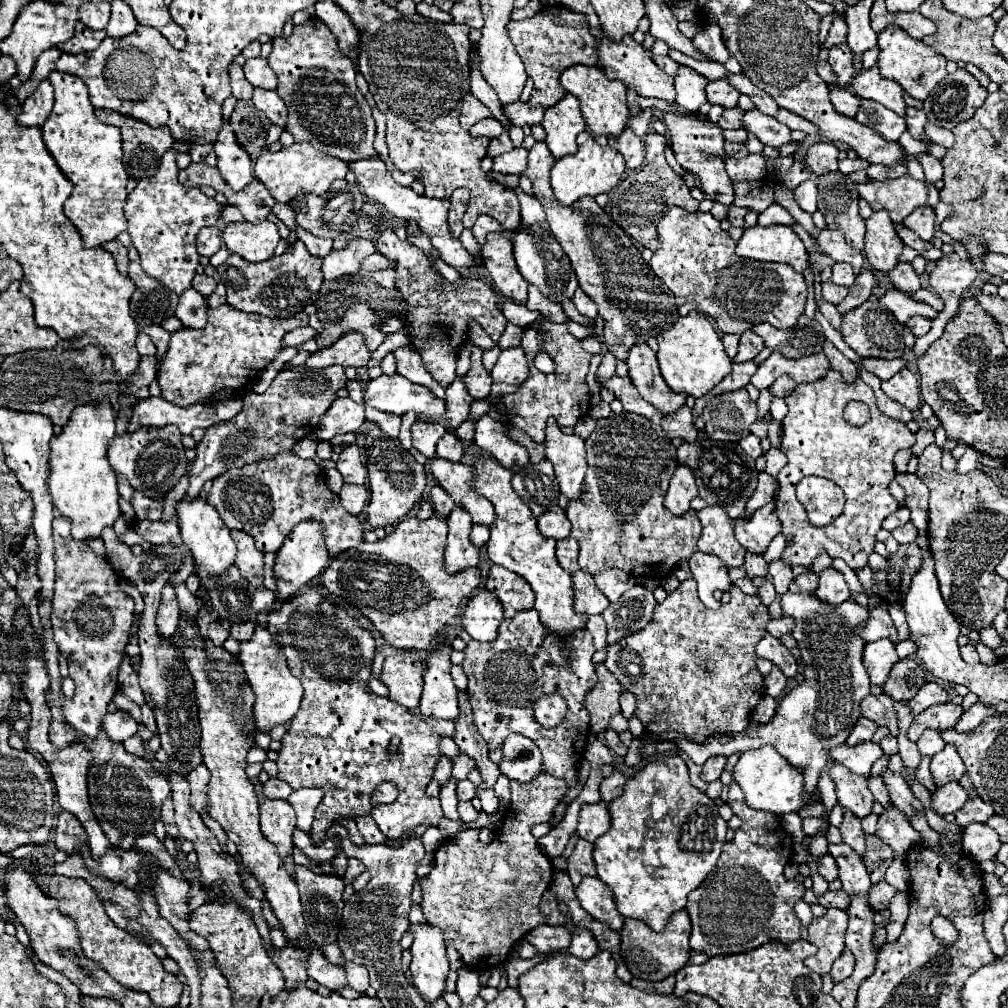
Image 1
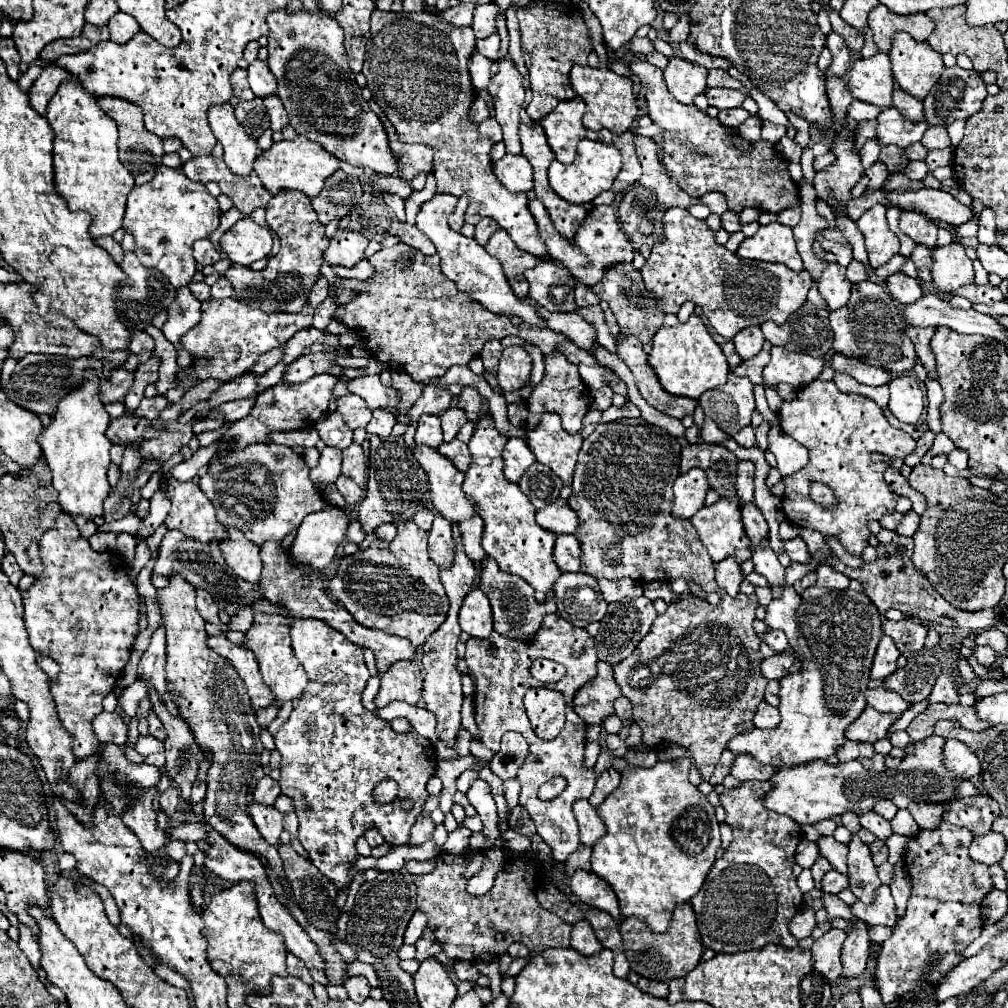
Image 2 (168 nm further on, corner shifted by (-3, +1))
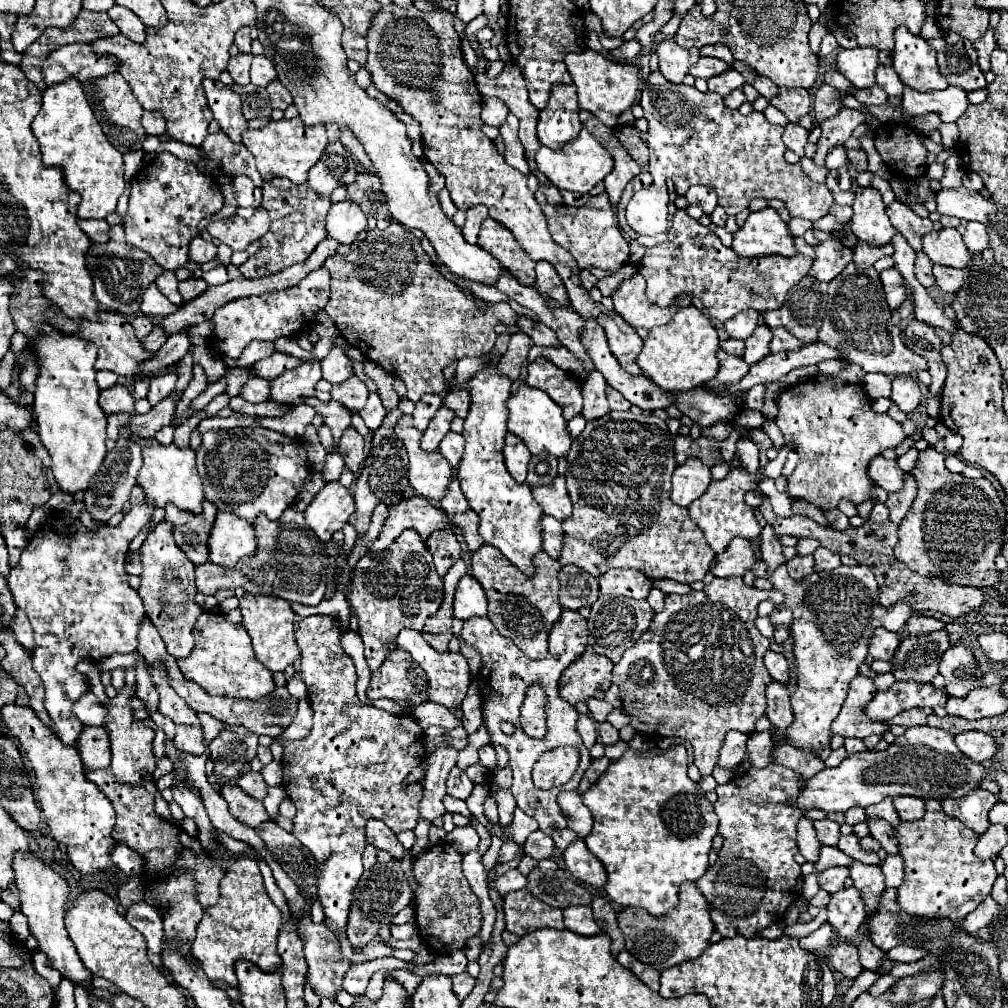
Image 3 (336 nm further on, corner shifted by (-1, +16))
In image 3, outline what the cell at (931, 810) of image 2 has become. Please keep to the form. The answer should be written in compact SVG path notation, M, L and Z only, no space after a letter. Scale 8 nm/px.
M898 796L896 800L892 800L898 818L900 820L918 820L920 816L924 816L924 800L916 800L914 796Z

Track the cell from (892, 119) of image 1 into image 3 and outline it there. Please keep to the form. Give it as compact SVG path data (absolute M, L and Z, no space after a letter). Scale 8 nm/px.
M906 86L900 106L906 120L934 112L942 118L942 122L956 122L966 112L968 104L968 94L962 88L950 86L936 92L916 92Z

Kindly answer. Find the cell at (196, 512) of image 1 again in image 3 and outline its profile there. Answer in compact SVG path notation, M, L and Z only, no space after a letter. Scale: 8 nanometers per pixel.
M134 438L134 442L142 448L144 456L144 464L138 472L136 484L144 490L146 504L164 508L168 502L172 502L180 510L200 512L204 502L204 492L202 492L202 480L196 472L196 452L192 448L178 448L176 444L162 446L158 444L156 438Z

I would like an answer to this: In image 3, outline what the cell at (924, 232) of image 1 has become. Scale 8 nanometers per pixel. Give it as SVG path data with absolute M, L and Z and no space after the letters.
M894 200L886 208L886 214L888 214L892 226L896 228L896 232L900 232L916 252L920 252L922 250L922 236L932 230L932 220L916 216L910 210L910 206L906 206L904 202L898 202L898 200Z

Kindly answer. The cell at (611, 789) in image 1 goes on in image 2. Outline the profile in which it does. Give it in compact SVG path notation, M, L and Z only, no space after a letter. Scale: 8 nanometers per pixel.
M606 769L598 779L596 779L596 789L592 797L588 799L594 807L598 807L612 791L616 791L620 785L620 773L616 769Z

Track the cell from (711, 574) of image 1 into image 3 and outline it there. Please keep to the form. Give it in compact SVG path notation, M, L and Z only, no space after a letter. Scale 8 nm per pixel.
M734 538L730 546L714 558L710 572L720 578L744 576L746 570L754 566L754 562L756 562L756 556L752 550L752 542L746 538Z

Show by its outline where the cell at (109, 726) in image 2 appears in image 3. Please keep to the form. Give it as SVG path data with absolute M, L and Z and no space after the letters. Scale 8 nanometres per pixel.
M90 690L82 694L80 700L74 702L72 714L86 726L104 726L104 720L106 720L106 708Z

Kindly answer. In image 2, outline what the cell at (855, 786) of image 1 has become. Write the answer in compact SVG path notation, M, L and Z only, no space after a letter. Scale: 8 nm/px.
M876 811L858 813L858 819L860 819L860 823L862 823L862 827L864 827L864 829L868 829L868 831L872 831L872 833L876 835L876 839L886 841L886 839L888 839L888 835L892 833L890 823L888 823L882 815L878 815Z

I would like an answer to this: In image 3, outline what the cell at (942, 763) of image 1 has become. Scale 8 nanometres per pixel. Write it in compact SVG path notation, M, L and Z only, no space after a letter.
M962 732L954 736L956 746L972 760L990 760L996 754L996 742L986 732Z

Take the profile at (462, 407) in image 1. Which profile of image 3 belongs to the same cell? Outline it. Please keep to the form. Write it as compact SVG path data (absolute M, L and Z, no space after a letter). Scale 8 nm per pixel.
M444 406L434 414L434 418L430 420L430 424L428 424L428 428L420 440L420 448L424 452L436 452L438 450L440 440L450 432L450 422L454 416L456 414L452 414L452 410L444 408Z

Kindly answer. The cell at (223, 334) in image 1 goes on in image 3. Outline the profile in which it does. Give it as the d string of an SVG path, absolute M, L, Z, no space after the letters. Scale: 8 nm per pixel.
M326 268L310 272L304 280L300 280L296 286L270 292L262 296L250 296L250 298L238 298L228 302L226 306L218 308L214 312L214 330L216 330L216 352L228 354L230 358L238 358L242 350L252 340L276 340L280 336L296 336L310 328L310 324L316 318L316 312L324 310L326 302L330 298L330 272Z

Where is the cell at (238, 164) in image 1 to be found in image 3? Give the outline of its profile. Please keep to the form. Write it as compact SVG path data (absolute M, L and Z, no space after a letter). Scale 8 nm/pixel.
M204 78L202 86L208 98L208 106L214 112L214 118L218 120L220 128L230 136L232 142L242 144L240 136L248 126L246 126L246 118L242 116L240 98L232 92L230 86L222 84L220 80Z

